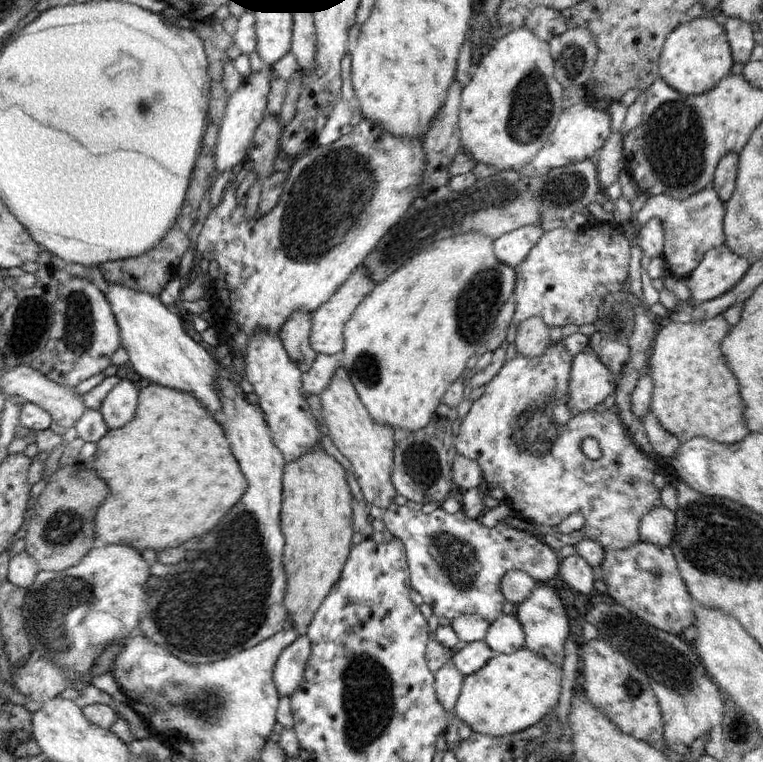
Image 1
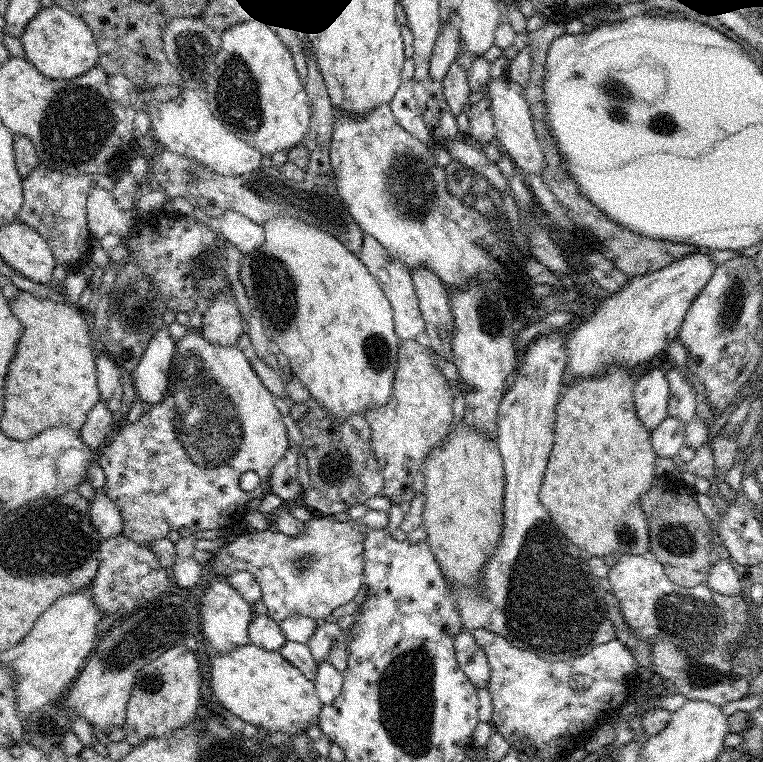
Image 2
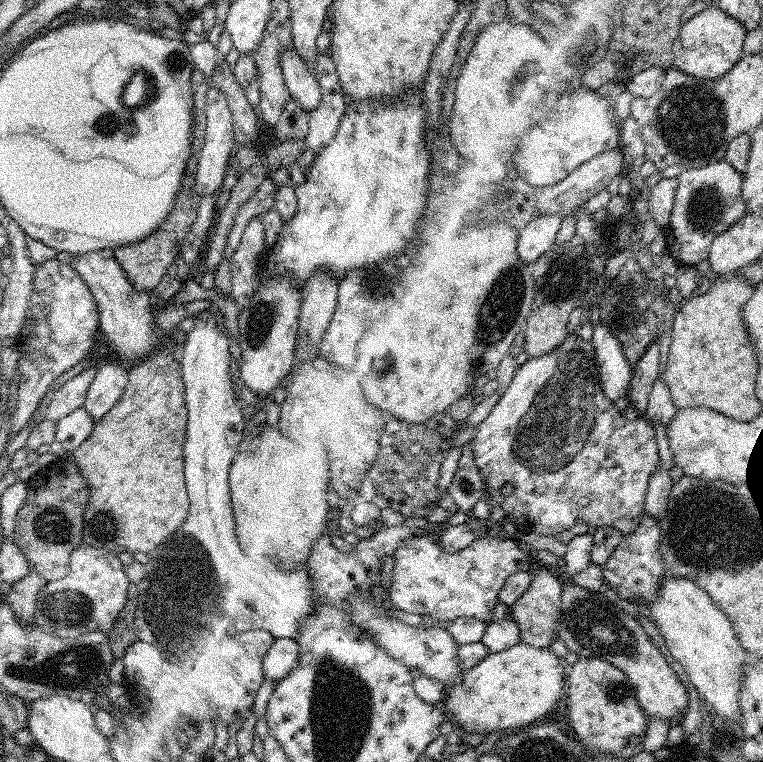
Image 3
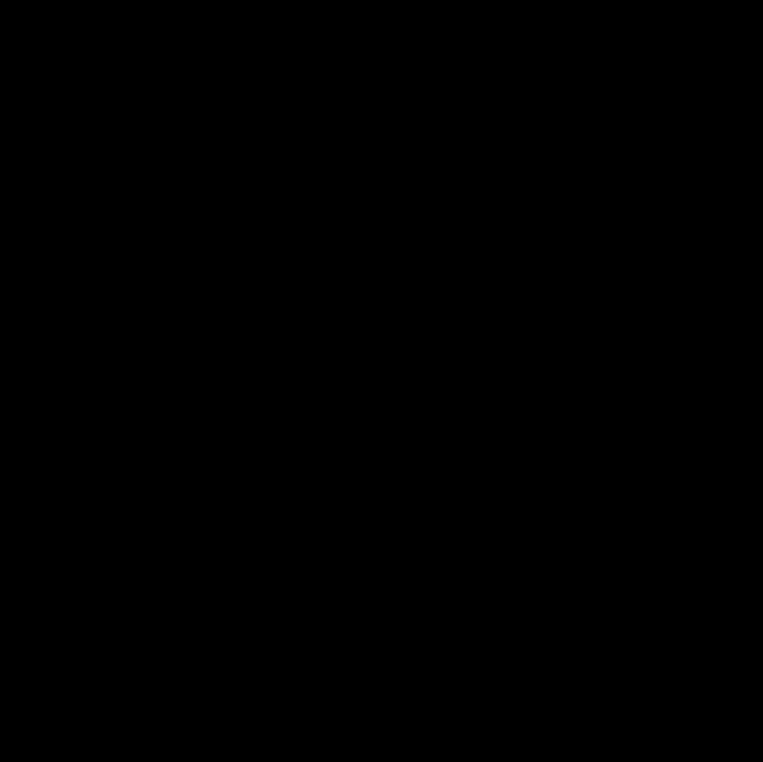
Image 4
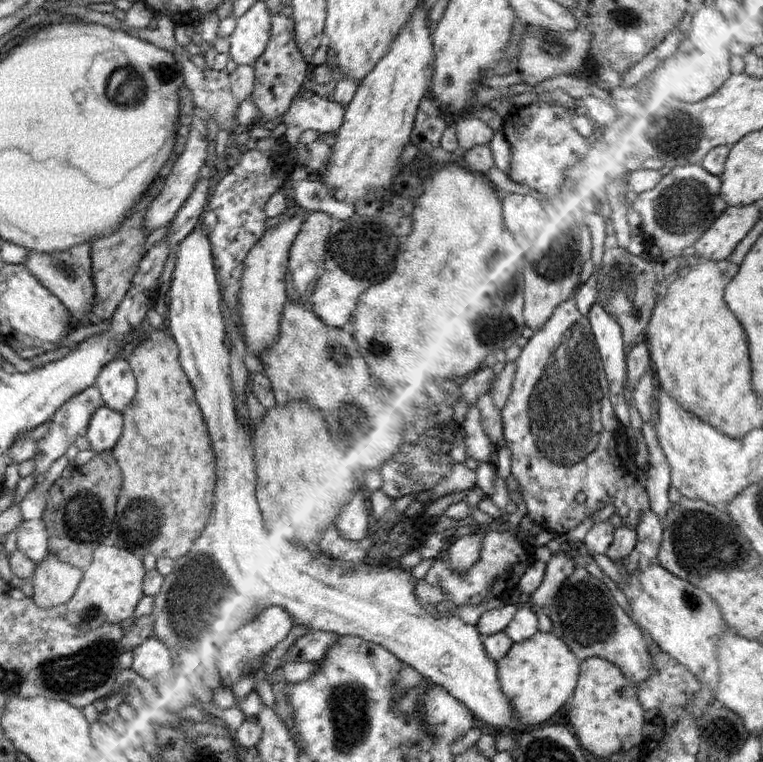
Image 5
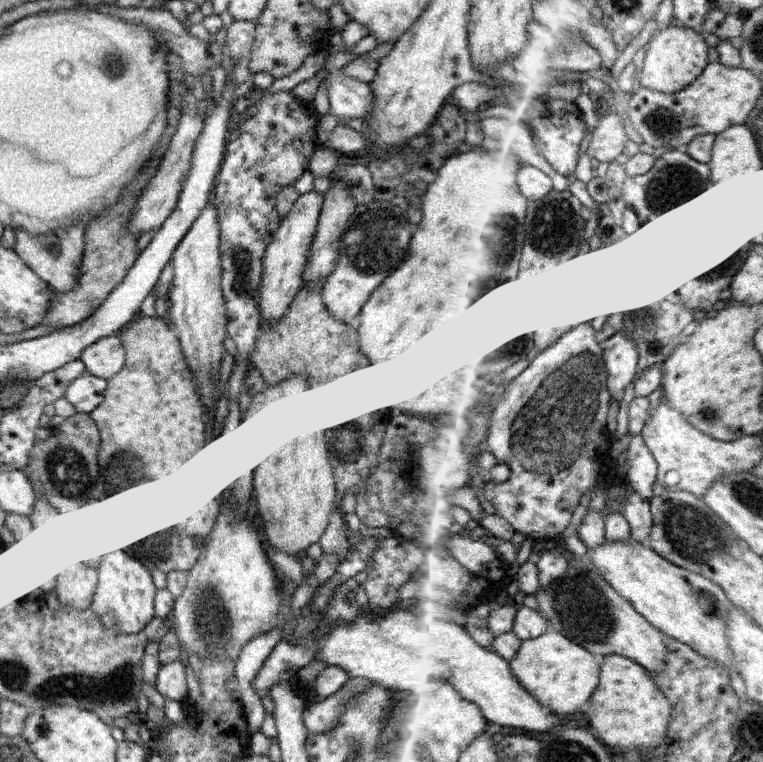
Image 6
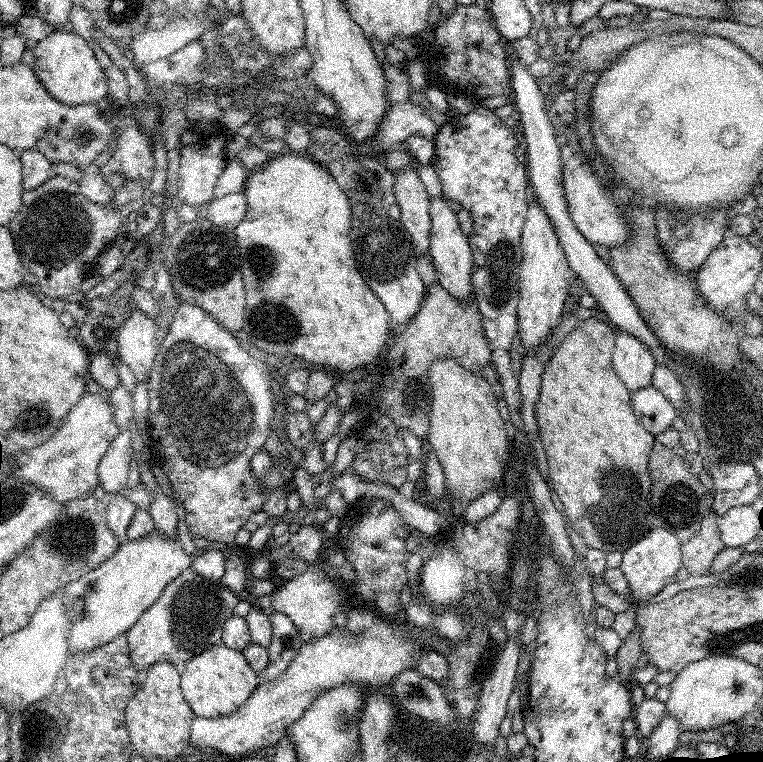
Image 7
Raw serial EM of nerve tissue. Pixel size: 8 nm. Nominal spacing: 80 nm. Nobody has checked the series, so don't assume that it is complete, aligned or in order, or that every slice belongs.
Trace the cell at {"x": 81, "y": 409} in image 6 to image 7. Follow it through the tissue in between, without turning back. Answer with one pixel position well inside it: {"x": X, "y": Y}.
{"x": 651, "y": 409}

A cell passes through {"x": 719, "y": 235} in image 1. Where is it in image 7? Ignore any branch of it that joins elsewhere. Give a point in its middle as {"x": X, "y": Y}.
{"x": 59, "y": 236}

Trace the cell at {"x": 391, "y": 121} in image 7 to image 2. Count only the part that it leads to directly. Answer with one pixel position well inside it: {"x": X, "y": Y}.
{"x": 446, "y": 48}

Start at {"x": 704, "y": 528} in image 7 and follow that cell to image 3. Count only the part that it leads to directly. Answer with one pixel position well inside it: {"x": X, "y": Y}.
{"x": 22, "y": 597}

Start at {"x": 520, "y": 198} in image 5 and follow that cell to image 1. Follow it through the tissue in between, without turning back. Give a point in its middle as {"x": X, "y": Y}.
{"x": 514, "y": 248}

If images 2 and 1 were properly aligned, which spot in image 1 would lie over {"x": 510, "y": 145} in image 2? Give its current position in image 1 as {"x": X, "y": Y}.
{"x": 231, "y": 156}

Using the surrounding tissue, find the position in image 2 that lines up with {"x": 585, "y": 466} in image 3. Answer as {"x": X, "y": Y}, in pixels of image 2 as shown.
{"x": 175, "y": 467}

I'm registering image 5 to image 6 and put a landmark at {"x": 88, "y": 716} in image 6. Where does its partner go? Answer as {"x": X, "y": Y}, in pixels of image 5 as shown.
{"x": 58, "y": 699}

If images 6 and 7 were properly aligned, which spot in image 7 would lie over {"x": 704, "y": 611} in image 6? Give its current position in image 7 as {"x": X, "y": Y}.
{"x": 75, "y": 615}

